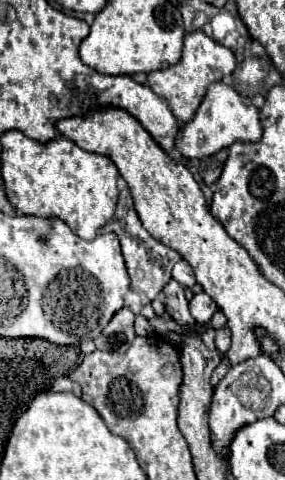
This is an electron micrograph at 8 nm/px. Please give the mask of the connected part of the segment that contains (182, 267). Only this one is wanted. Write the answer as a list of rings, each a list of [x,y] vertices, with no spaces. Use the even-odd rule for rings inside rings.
[[[179,260],[173,266],[173,280],[177,280],[179,284],[183,284],[187,288],[193,288],[195,286],[195,274],[193,274],[191,266],[185,260]]]

